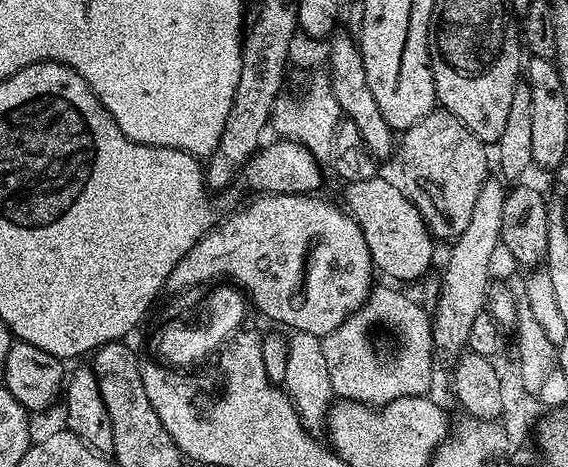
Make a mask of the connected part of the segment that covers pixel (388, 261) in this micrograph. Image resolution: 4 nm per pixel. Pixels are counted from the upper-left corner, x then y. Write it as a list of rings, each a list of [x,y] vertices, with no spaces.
[[[375,176],[366,181],[347,183],[343,189],[345,189],[343,203],[350,216],[358,223],[364,234],[364,240],[368,240],[368,252],[374,261],[375,271],[379,275],[387,274],[388,277],[395,278],[390,280],[398,284],[414,282],[417,278],[424,277],[430,261],[434,258],[436,242],[426,226],[425,219],[422,218],[422,210],[403,194],[401,185],[397,181],[390,182],[381,176]]]

